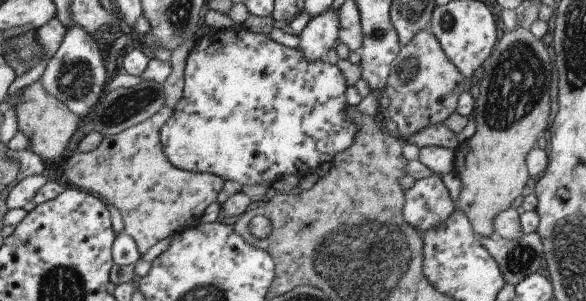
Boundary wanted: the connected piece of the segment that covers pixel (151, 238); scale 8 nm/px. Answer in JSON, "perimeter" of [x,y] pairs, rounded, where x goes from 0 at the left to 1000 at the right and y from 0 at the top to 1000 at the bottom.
{"perimeter":[[[276,349],[244,405],[210,439],[177,452],[166,492],[145,508],[126,502],[104,561],[104,591],[114,615],[148,631],[203,704],[212,771],[230,804],[239,850],[271,797],[336,748],[350,691],[369,664],[382,605],[357,575],[299,558],[285,532],[276,502],[273,425],[283,412],[292,372],[294,362]]]}

